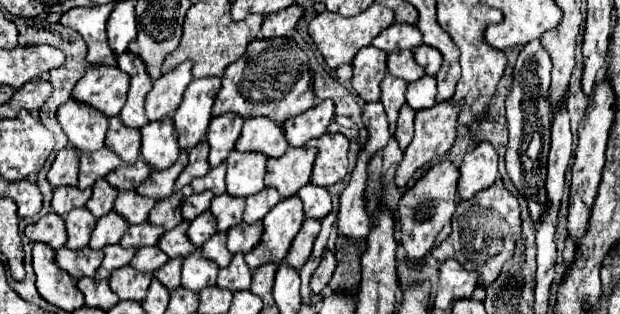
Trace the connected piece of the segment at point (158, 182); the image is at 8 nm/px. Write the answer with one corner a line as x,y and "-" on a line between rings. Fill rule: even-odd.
181,151
179,159
173,167
169,167
165,171
151,171
149,179
145,183
141,183
137,193
143,195
143,197
151,197
155,201
173,195
173,185
175,185
179,173
185,169
185,163
187,163
187,153

